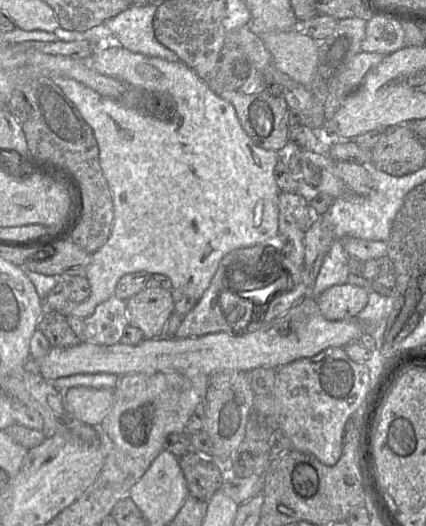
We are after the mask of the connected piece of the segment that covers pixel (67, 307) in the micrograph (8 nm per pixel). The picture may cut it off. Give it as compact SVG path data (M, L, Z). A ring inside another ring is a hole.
M117 44L100 46L90 57L84 58L83 60L87 61L88 67L94 69L98 73L115 78L125 83L128 87L141 91L146 97L146 100L143 100L143 108L127 107L118 101L101 96L77 80L68 77L52 78L68 99L75 104L82 117L93 129L99 147L100 166L112 193L114 209L113 225L110 236L107 242L92 254L91 263L86 271L85 276L87 277L91 288L89 298L82 303L75 303L68 299L60 308L60 313L66 317L86 318L90 316L99 304L115 294L116 285L121 277L135 272L166 275L172 282L172 291L175 294L184 294L199 300L209 287L219 263L225 255L239 248L246 248L256 244L265 243L279 234L278 195L281 191L274 178L274 168L280 160L279 152L265 150L256 146L242 128L234 106L212 92L206 83L203 82L192 69L180 61L169 62L161 58L148 57L140 53L131 52ZM163 98L169 102L167 106L167 121L160 119L151 111L142 111L152 110L149 106L149 100L155 107L162 107L163 104L161 100Z

